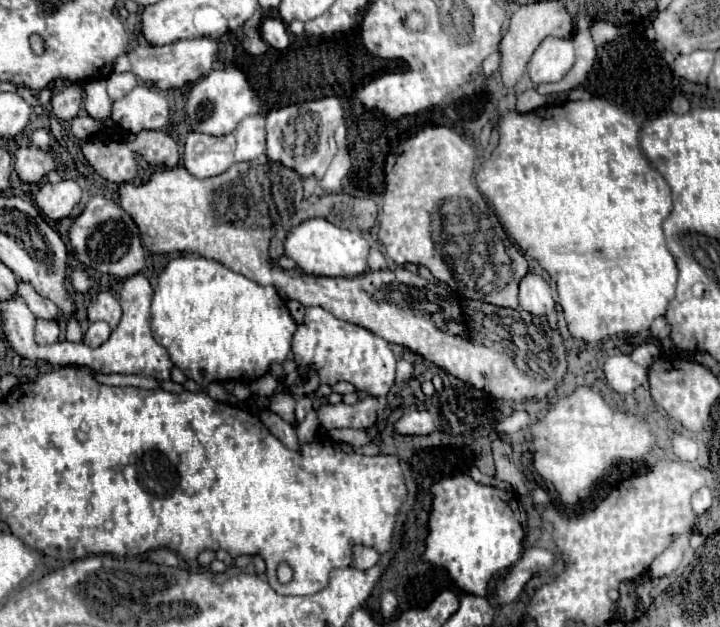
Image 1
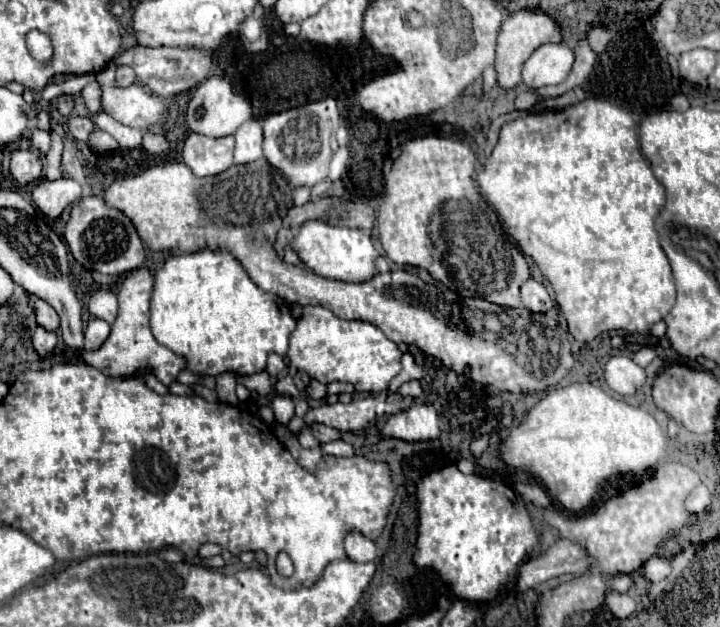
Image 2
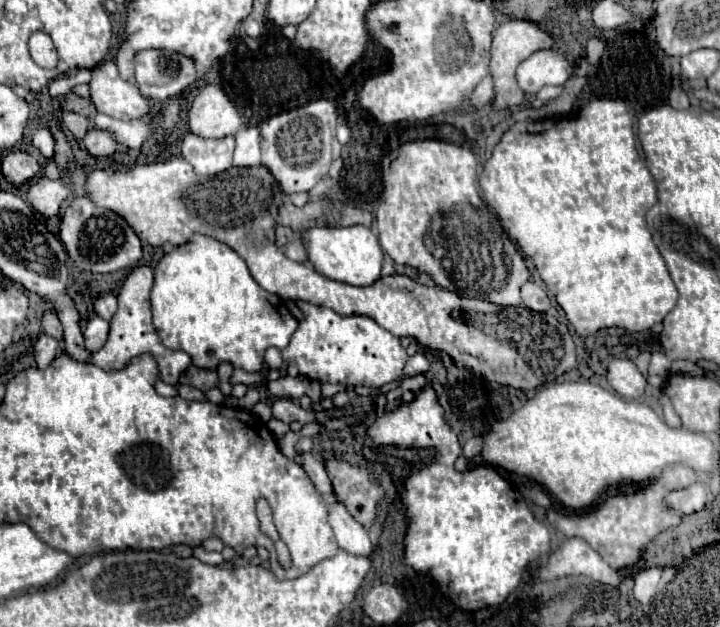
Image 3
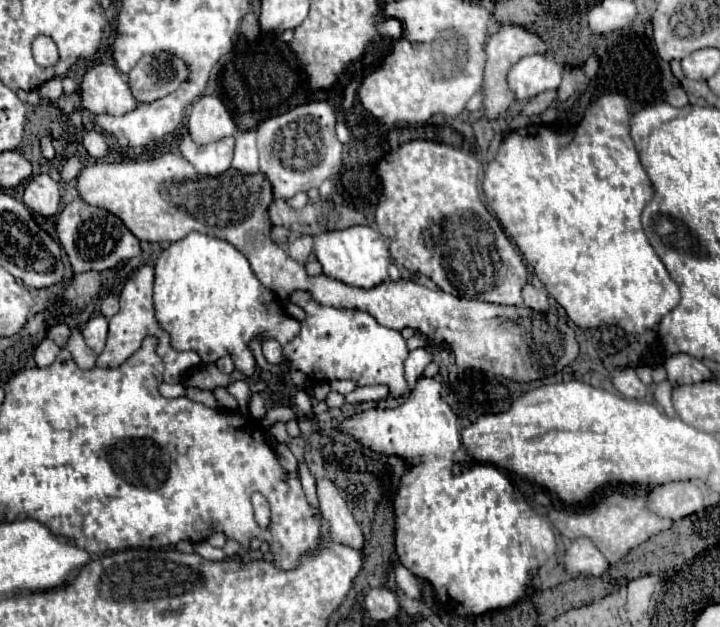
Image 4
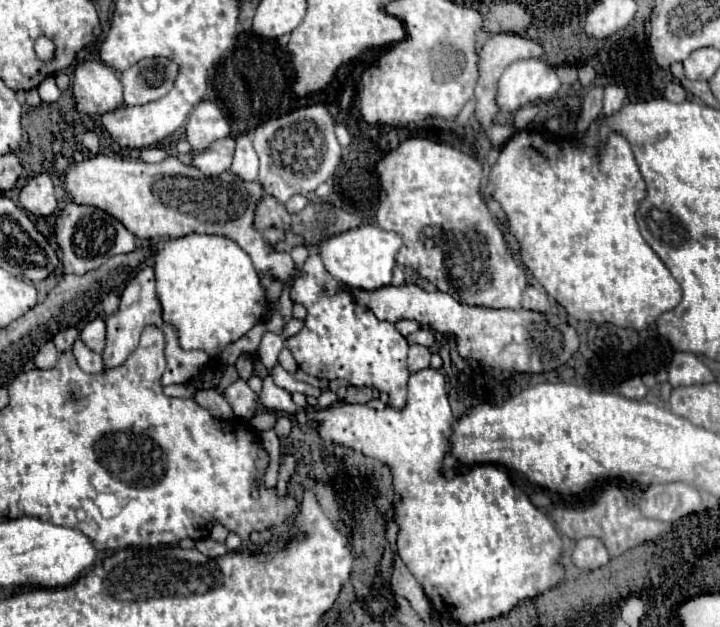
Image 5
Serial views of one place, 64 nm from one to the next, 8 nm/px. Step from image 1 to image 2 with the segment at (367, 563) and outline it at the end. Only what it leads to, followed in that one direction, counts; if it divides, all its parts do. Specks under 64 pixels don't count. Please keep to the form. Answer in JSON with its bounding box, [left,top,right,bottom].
[344,534,376,564]

